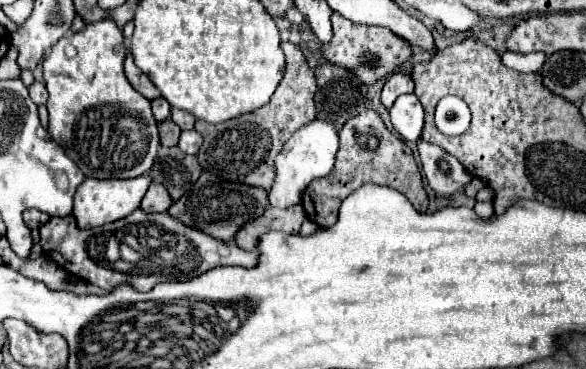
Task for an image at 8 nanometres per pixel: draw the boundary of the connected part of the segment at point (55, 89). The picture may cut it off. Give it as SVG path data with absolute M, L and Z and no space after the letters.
M106 18L96 24L86 24L76 34L66 34L42 62L50 94L46 104L50 112L48 132L86 176L142 176L154 164L160 146L150 100L138 94L124 76L122 64L126 52L122 30L114 20Z

